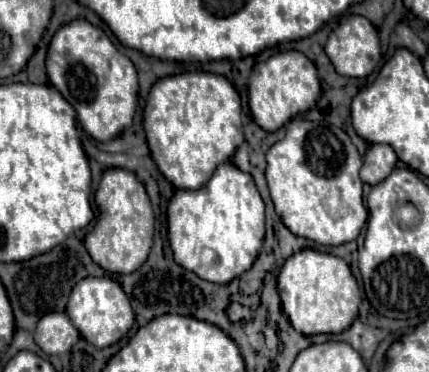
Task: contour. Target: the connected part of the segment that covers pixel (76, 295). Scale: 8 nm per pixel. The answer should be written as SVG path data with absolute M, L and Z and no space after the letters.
M109 277L81 279L69 295L69 303L67 303L65 313L69 315L71 323L75 323L81 337L95 347L115 345L117 341L121 341L129 333L129 329L135 323L135 315L133 315L127 295L123 293L121 285Z

